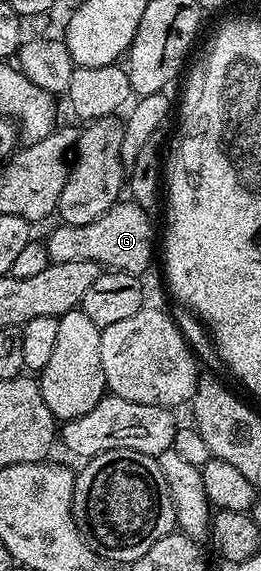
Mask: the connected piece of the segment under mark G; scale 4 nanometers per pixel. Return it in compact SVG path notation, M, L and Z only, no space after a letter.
M120 202L112 206L105 214L101 214L101 218L97 218L85 226L60 223L59 228L53 229L51 237L46 237L45 240L50 263L60 264L61 262L85 262L88 260L107 270L143 274L143 271L151 264L151 251L154 248L156 251L157 248L157 240L154 240L155 232L151 229L151 220L147 216L150 216L148 209L142 208L139 204Z

